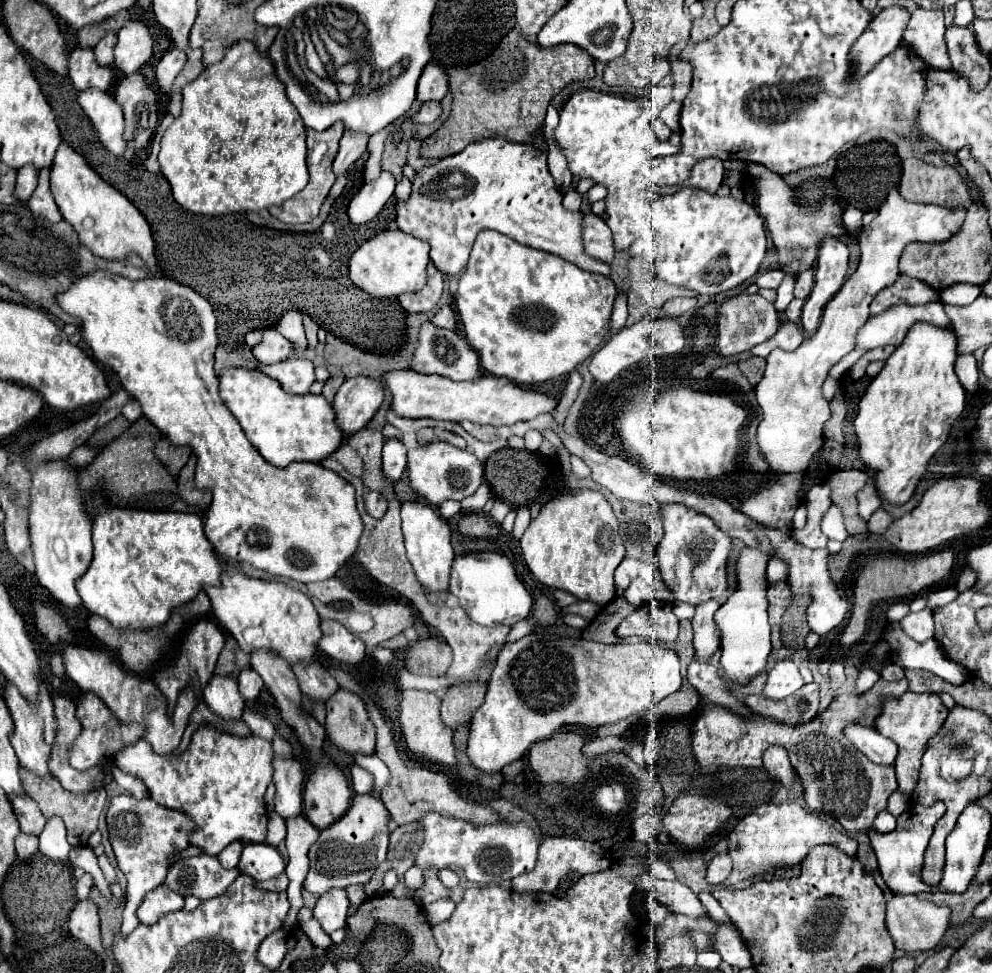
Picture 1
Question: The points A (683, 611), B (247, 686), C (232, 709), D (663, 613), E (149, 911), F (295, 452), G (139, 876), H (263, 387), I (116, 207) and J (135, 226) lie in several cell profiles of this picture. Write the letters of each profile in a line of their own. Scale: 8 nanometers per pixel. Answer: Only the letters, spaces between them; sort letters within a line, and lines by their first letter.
A
B
C
D
E
F H
G
I J

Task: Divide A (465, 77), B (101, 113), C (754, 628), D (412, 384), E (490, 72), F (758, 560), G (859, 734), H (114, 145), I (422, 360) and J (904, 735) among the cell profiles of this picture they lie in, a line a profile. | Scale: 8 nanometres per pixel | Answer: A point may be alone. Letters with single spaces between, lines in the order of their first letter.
A E
B H
C F
D
G
I
J

